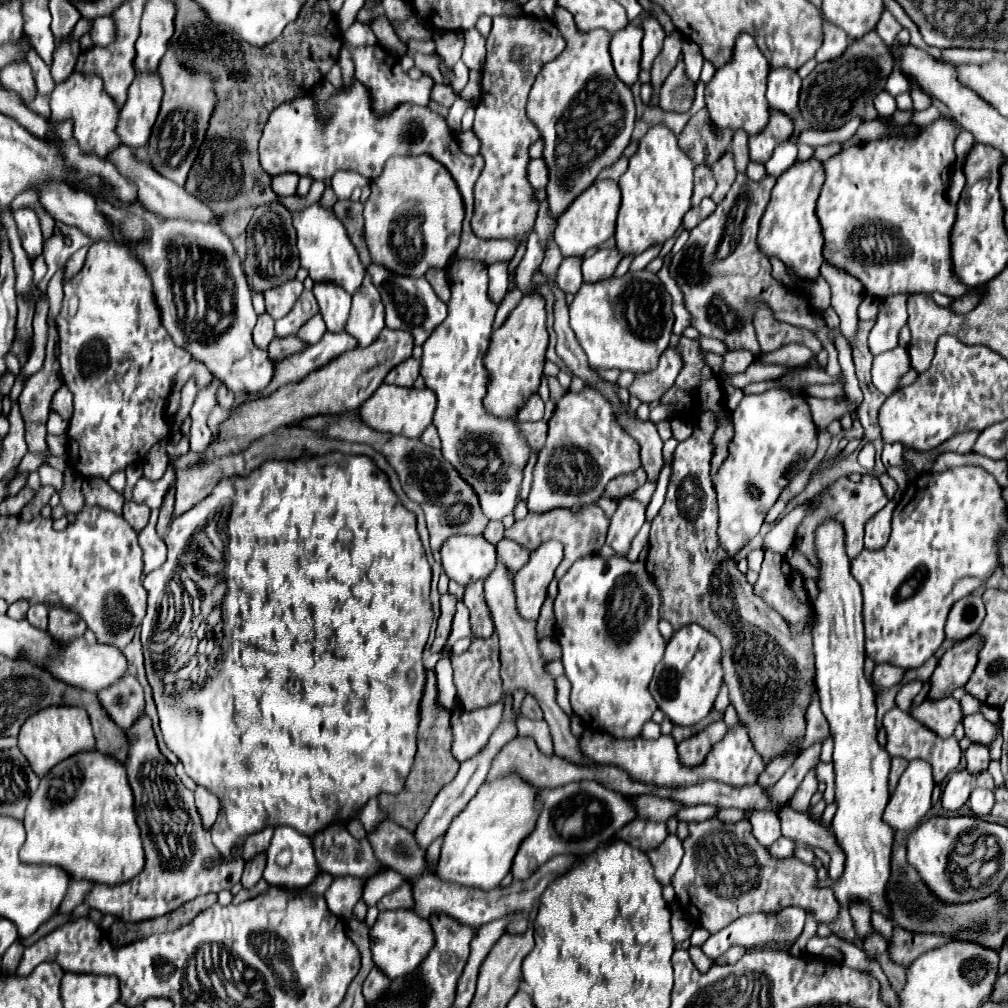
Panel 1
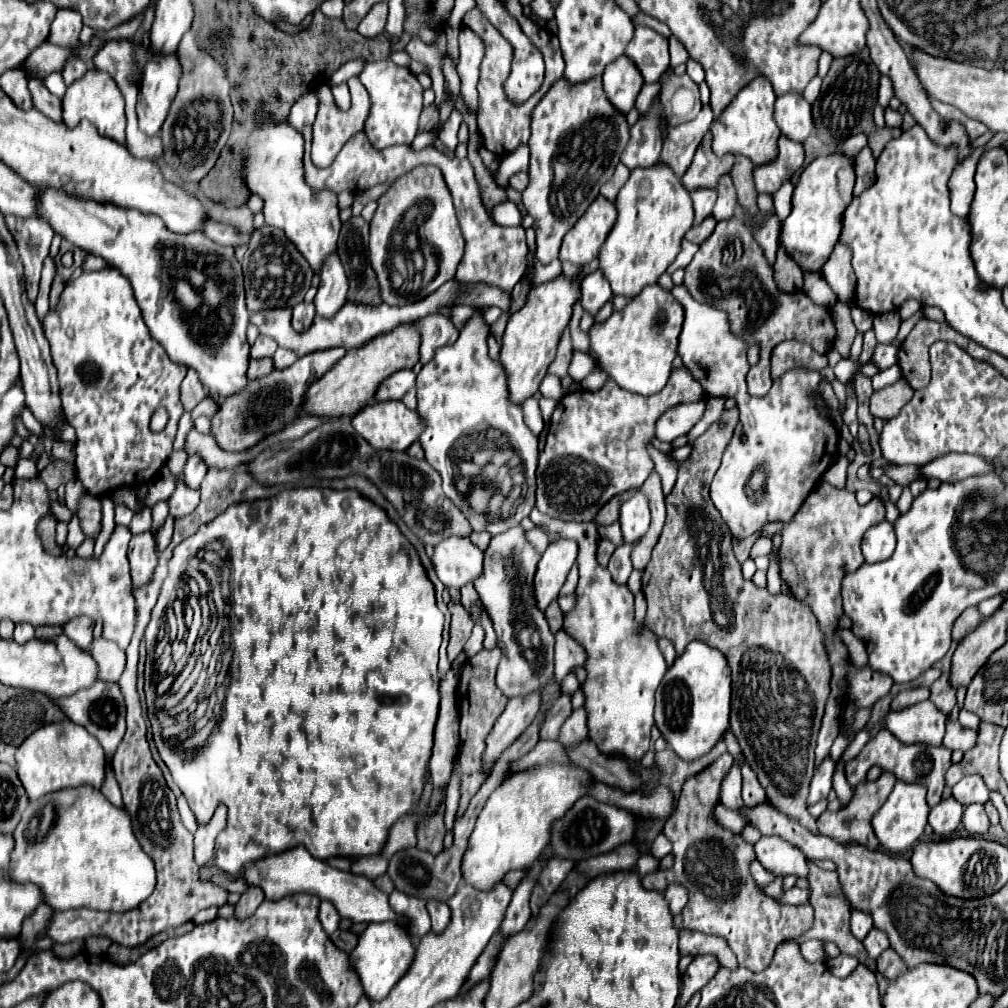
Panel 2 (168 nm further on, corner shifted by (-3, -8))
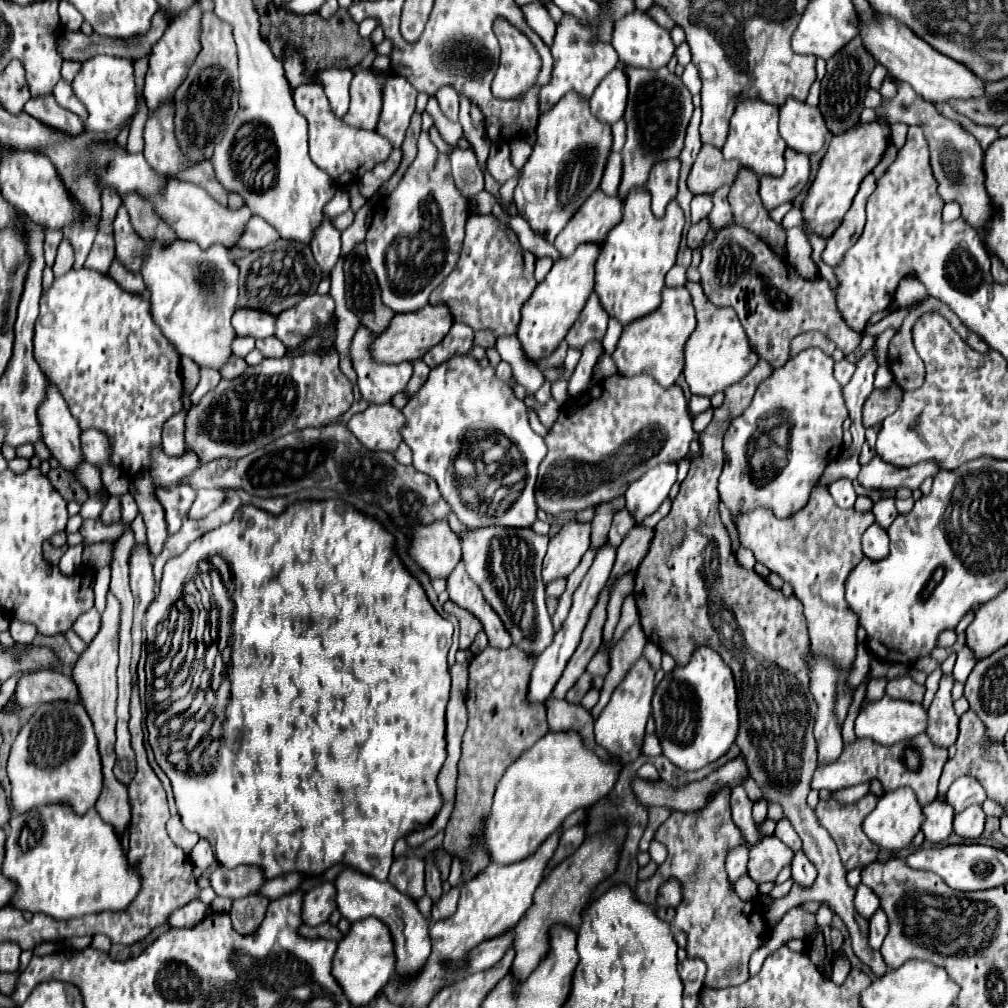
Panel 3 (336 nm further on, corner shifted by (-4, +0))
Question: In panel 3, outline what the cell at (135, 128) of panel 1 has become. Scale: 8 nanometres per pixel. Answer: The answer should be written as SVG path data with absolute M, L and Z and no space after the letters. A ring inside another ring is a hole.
M194 4L184 14L180 14L176 20L172 20L172 24L166 28L162 40L158 40L156 46L152 46L150 68L146 72L146 84L144 84L144 100L150 110L156 110L160 104L172 100L178 86L186 80L188 68L194 64L194 60L200 52L200 36L198 36L200 34L200 16L202 16L202 12Z

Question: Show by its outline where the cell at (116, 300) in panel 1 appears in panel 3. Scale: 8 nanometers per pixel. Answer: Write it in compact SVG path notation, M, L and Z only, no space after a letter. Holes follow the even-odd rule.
M80 268L80 270L70 270L68 274L60 276L54 280L54 284L50 286L48 292L42 294L40 298L40 316L36 320L36 330L34 330L34 352L36 352L36 360L42 368L42 372L48 376L48 380L52 380L54 384L58 384L62 396L66 398L72 416L78 420L80 428L98 428L102 432L106 432L108 440L110 440L110 464L120 468L126 476L140 476L144 470L150 468L152 464L152 450L154 448L162 448L162 426L164 422L182 412L182 394L184 394L184 384L182 384L182 376L180 376L180 354L172 348L172 344L164 338L164 334L160 332L160 328L156 328L156 324L152 322L152 316L148 312L148 300L142 294L132 294L122 290L116 280L110 274L102 274L96 270L88 270L88 268Z

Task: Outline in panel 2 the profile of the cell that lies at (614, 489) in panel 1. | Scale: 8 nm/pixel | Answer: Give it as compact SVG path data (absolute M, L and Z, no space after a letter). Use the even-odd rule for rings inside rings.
M615 496L615 500L609 500L609 502L597 512L595 522L597 522L599 526L609 526L609 524L617 522L617 520L619 520L619 506L621 506L621 498Z

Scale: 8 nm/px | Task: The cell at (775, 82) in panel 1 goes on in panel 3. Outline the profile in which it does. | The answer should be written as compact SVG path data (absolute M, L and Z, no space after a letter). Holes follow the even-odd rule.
M788 98L780 108L780 134L790 148L794 148L802 154L814 154L824 146L828 128L824 128L824 118L820 116L816 106L810 106L796 98Z

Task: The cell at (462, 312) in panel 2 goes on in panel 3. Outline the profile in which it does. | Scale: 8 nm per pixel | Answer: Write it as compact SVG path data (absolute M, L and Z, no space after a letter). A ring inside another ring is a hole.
M476 330L474 334L474 344L480 344L482 348L488 348L488 346L494 346L496 338L490 330Z

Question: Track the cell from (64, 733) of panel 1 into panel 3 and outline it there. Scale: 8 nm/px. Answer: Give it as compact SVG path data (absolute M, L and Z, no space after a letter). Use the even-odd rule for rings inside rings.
M72 702L42 704L32 718L22 726L10 758L8 776L12 782L14 812L26 812L28 808L46 802L70 802L76 812L84 814L94 806L102 788L102 764L98 754L98 740L86 708Z

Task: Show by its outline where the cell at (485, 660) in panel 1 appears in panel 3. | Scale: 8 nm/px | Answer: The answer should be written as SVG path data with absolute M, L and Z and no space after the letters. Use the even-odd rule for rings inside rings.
M486 646L480 654L476 654L470 662L470 686L468 686L468 730L462 742L462 758L458 762L458 790L456 790L456 806L446 826L444 848L450 854L458 854L462 860L462 874L470 880L480 868L490 864L488 856L484 856L482 840L482 824L478 824L484 816L488 816L488 806L492 804L492 796L496 784L508 764L516 760L526 748L534 746L544 734L548 734L546 722L546 706L544 704L528 704L528 676L532 672L532 658L524 656L518 648L510 646L506 650ZM472 834L480 834L476 848L470 848Z

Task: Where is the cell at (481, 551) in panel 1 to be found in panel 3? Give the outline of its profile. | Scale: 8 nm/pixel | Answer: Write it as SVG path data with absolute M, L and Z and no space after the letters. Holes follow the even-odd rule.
M440 520L430 526L414 528L410 552L432 578L448 578L462 560L462 540L446 520Z

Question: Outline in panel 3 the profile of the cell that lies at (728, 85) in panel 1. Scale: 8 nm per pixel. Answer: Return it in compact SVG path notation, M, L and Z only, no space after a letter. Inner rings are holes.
M742 100L730 120L730 130L726 136L726 142L722 146L722 154L726 160L740 160L744 168L754 170L758 176L780 176L784 172L784 150L786 144L778 132L778 110L774 104L768 104L764 100Z

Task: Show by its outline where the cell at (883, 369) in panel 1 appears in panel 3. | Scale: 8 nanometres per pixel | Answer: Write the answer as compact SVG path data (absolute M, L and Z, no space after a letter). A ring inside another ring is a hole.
M882 364L882 366L878 366L878 370L876 370L876 380L874 380L874 386L876 388L886 388L888 386L888 382L892 382L894 378L892 378L892 372L888 370L888 364Z

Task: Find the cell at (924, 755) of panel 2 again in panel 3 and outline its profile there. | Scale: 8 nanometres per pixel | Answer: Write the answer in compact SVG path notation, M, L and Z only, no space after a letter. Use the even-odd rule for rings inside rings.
M926 734L914 736L912 740L904 740L900 744L884 746L874 740L856 740L852 746L844 748L840 758L824 768L816 770L816 776L812 776L812 788L814 790L838 790L854 784L868 782L872 778L878 778L884 786L884 790L896 790L900 786L910 786L920 804L926 806L938 798L938 778L942 772L942 766L948 760L948 750L932 744L932 740Z

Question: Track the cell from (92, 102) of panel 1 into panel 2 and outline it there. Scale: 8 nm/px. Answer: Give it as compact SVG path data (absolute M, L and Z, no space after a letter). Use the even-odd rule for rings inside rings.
M89 68L83 78L75 80L63 98L63 122L67 126L75 126L81 120L91 120L99 134L113 138L119 144L125 144L125 100L123 94L117 86L117 82L109 76L109 72L99 70L99 68Z

